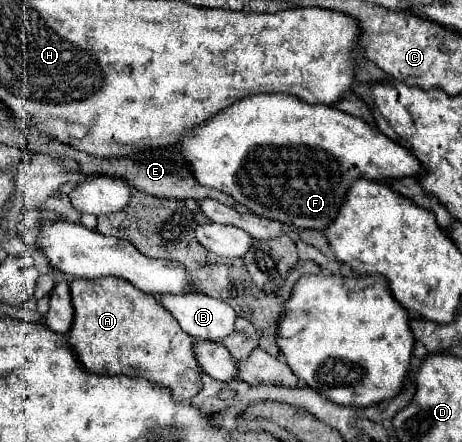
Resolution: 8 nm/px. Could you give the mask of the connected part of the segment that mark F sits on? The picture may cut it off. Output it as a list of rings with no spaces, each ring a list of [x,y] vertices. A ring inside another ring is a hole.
[[[257,93],[253,97],[243,97],[229,109],[215,113],[205,127],[185,133],[175,147],[181,149],[185,161],[193,165],[191,173],[197,181],[201,181],[201,185],[231,195],[237,203],[243,203],[259,217],[281,221],[299,229],[319,231],[335,219],[341,201],[355,179],[365,177],[373,181],[389,181],[419,177],[423,171],[413,153],[385,137],[377,127],[349,113],[341,113],[335,107],[311,105],[285,93]]]

